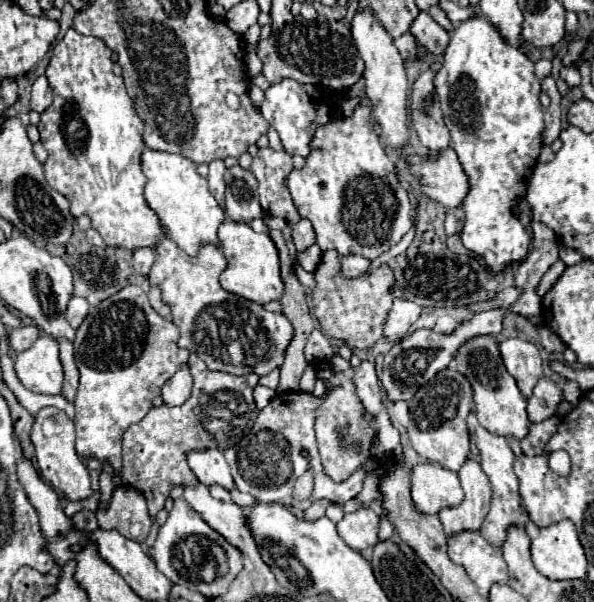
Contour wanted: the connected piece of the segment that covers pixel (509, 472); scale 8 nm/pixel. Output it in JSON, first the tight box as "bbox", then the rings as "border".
{"bbox":[467,414,529,548],"border":[[[469,414],[467,418],[467,426],[469,426],[469,434],[473,436],[477,448],[479,448],[479,456],[481,456],[481,468],[485,470],[491,488],[493,488],[493,500],[491,500],[491,510],[481,526],[481,536],[495,548],[501,546],[501,542],[505,542],[505,530],[509,530],[509,526],[521,526],[525,528],[529,522],[529,514],[525,512],[523,504],[521,504],[521,496],[519,496],[519,482],[517,476],[513,472],[513,462],[515,462],[515,454],[511,452],[507,440],[503,436],[491,434],[489,430],[485,430],[475,414]]]}

